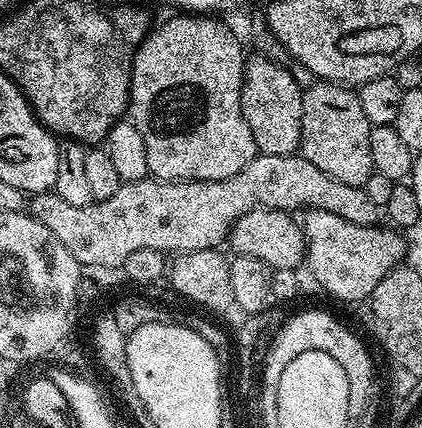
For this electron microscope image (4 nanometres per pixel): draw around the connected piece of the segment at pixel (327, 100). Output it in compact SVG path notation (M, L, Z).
M314 81L304 88L302 95L302 127L300 154L305 156L315 169L323 169L335 181L346 183L352 187L364 188L370 175L374 174L371 161L371 137L369 136L370 123L367 113L363 113L363 105L359 105L359 97L352 86L328 81Z

